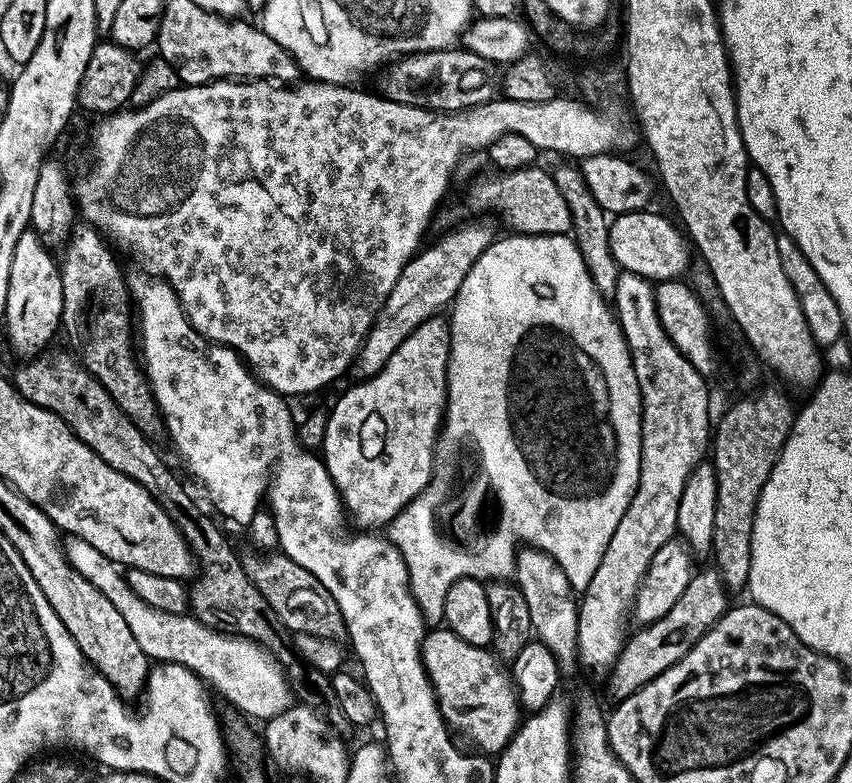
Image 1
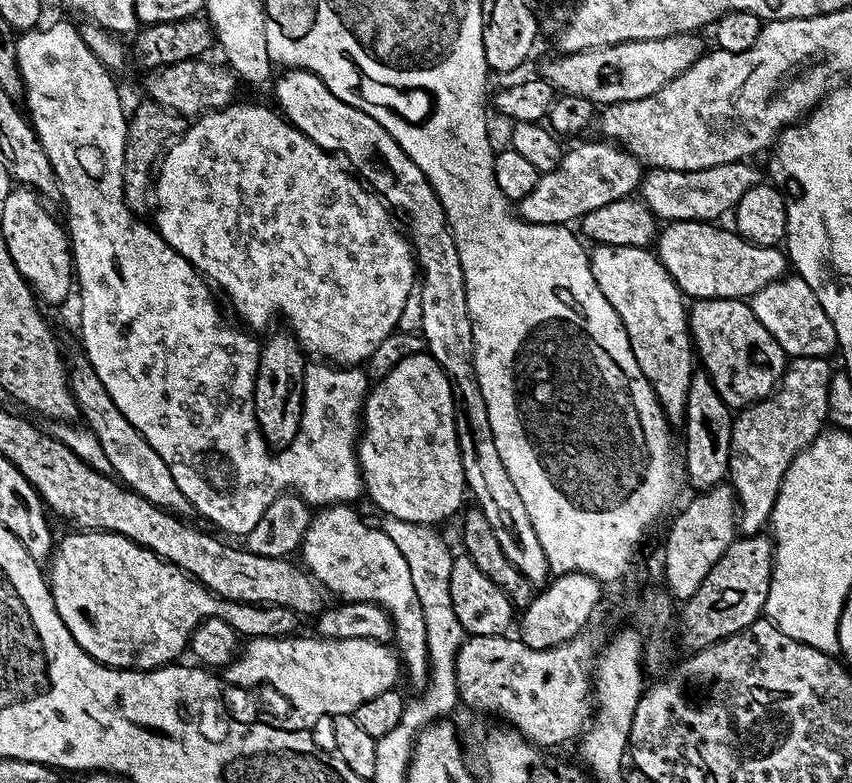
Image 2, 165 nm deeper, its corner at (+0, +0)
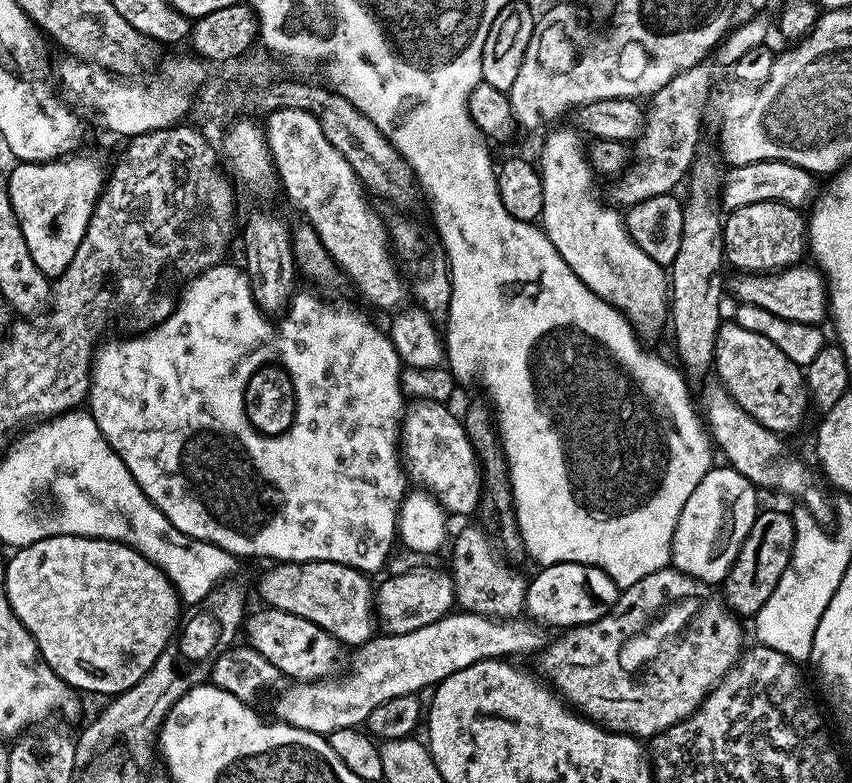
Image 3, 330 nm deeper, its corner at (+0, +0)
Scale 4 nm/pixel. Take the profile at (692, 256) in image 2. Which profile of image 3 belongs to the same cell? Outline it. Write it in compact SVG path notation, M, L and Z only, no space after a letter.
M811 263L792 264L779 272L749 272L738 276L736 296L740 304L762 306L762 310L770 310L770 314L778 314L780 318L817 326L823 325L824 316L826 320L829 315L828 282L823 271Z

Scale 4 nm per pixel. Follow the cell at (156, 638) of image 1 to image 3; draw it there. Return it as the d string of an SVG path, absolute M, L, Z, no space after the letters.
M453 610L430 626L422 626L422 630L414 630L406 634L377 634L365 644L355 649L350 660L350 671L339 678L329 678L315 682L300 682L295 685L292 697L288 700L287 723L296 728L327 734L339 728L354 728L363 725L374 706L382 706L382 702L390 702L390 698L402 694L416 694L419 688L431 689L441 684L450 674L458 670L466 670L466 666L495 661L497 658L512 658L523 652L539 654L550 643L549 629L541 621L531 618L513 618L510 620L493 620L491 616L479 616L474 612Z

